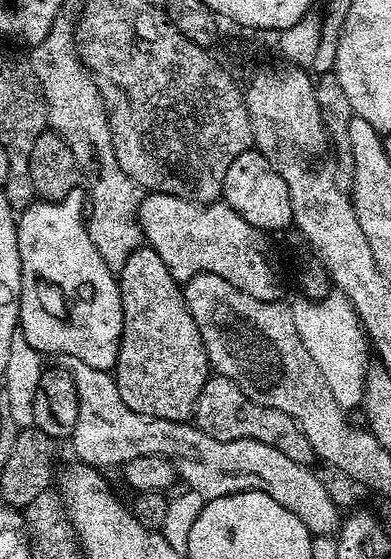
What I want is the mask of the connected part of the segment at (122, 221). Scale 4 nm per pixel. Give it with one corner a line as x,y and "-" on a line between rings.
58,16
54,20
51,32
47,32
43,41
28,51
27,61
41,85
45,107
49,113
49,126
65,141
67,148
71,148
71,156
75,156
75,164
83,179
88,201
90,203
93,201
93,207
90,210
88,207
87,210
91,244
95,244
99,256
103,256
103,264
107,264
109,270
119,272
123,264
127,264
127,256
131,256
131,252
135,252
143,242
141,225
137,222
137,207
141,205
143,191
131,180
131,176
127,176
127,172
123,172
123,168
119,168
119,160
115,160
115,148
111,140
109,117
105,114
105,102
101,98
99,88
95,88
93,78
77,57
74,19
65,17

